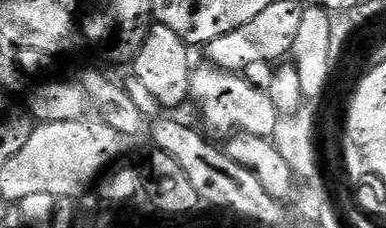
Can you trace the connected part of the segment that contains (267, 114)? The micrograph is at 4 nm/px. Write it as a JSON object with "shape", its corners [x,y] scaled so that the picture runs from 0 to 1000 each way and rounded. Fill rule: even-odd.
{"shape":[[[547,285],[510,289],[495,338],[495,439],[510,452],[523,513],[541,557],[580,592],[624,583],[707,605],[725,509],[692,404],[648,373],[614,316],[580,311]]]}

